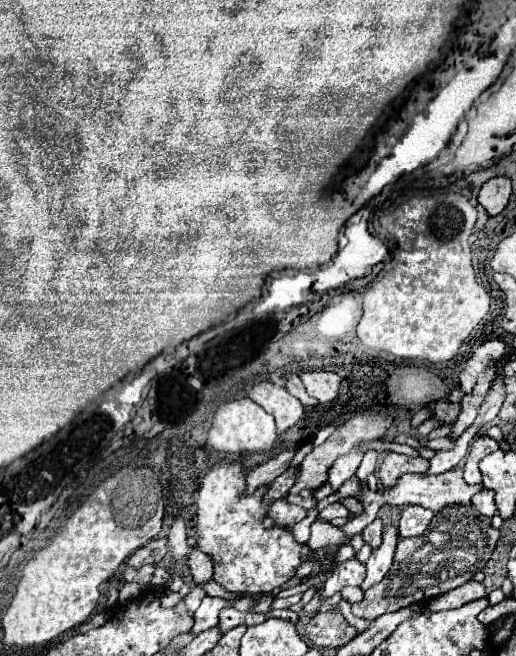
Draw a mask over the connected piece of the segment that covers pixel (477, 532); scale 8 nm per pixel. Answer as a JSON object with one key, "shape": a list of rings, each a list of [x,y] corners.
{"shape":[[[473,506],[445,508],[441,514],[435,514],[427,532],[413,538],[401,538],[397,542],[395,560],[387,576],[367,590],[363,600],[353,604],[351,610],[355,616],[371,622],[385,612],[397,612],[423,598],[445,594],[471,580],[475,572],[483,570],[497,540],[499,530],[491,526],[491,518],[483,520],[483,516],[479,516]]]}

